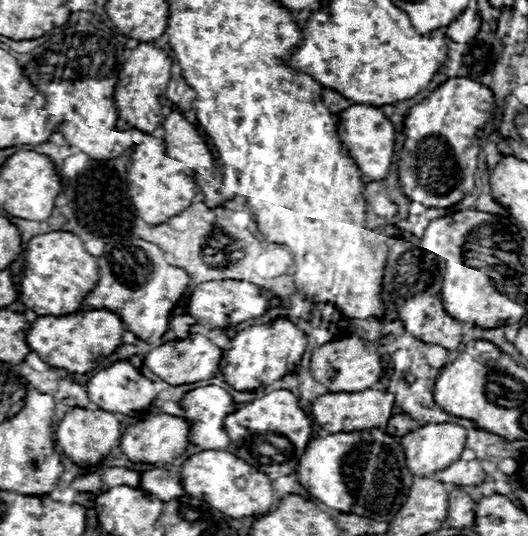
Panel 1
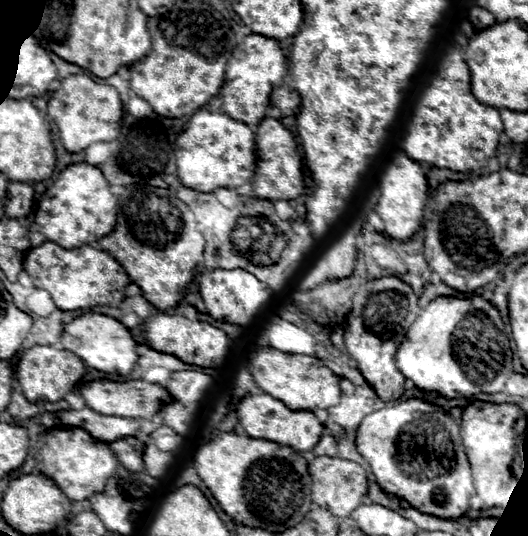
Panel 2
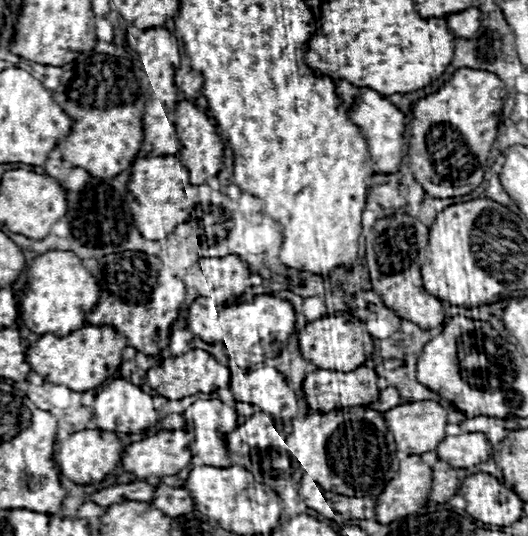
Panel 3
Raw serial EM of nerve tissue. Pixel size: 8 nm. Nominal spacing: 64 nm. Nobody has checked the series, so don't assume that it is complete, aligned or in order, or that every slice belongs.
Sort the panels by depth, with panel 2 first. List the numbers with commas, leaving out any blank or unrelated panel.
2, 3, 1

